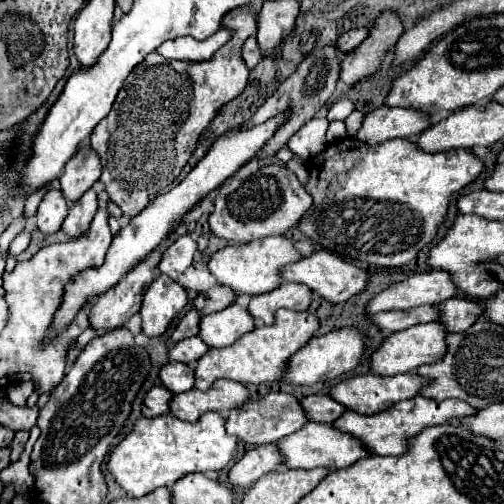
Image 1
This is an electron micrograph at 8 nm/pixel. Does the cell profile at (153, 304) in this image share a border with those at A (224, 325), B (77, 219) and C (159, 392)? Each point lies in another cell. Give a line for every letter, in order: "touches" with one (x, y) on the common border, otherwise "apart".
A: apart
B: apart
C: apart

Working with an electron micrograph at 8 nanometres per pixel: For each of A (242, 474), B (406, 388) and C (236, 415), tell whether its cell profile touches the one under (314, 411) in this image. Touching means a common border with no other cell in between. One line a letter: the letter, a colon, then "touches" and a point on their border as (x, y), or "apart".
A: apart
B: touches (336, 401)
C: touches (303, 410)

